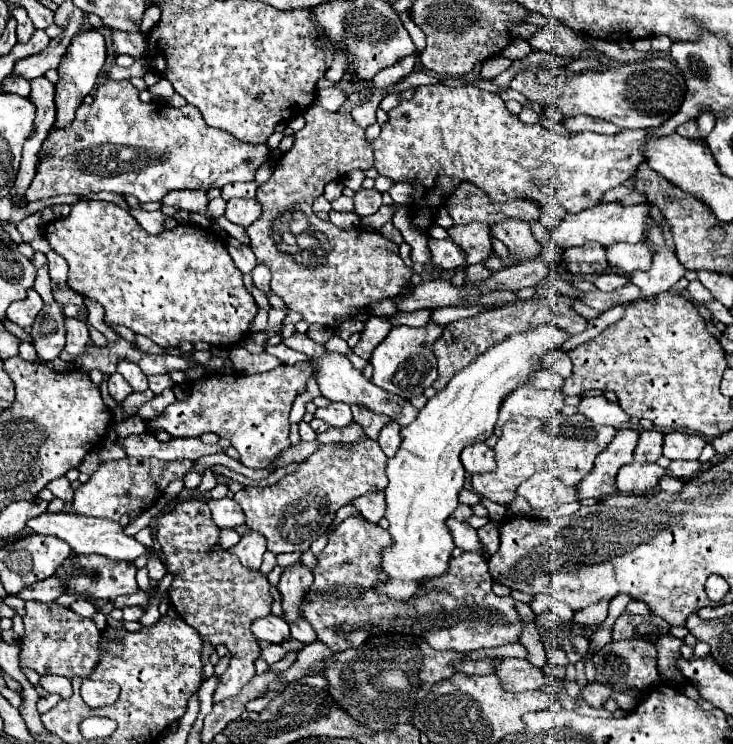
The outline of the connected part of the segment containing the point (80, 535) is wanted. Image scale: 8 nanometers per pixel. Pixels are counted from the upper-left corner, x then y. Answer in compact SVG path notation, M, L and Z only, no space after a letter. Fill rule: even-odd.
M43 513L35 519L31 519L27 525L35 533L53 535L53 537L59 537L59 539L67 541L77 555L93 555L95 553L95 555L105 555L109 559L117 559L117 561L121 561L121 559L123 561L133 561L139 555L147 555L149 557L149 563L147 563L149 577L157 579L157 581L163 579L163 561L159 559L159 555L153 549L147 549L145 545L141 545L135 537L127 535L123 531L123 527L115 521L95 519L95 517L81 517L81 515L75 515L75 513Z

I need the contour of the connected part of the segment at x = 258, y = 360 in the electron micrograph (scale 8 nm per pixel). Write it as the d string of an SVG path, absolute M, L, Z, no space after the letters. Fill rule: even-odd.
M237 345L231 349L229 355L233 369L237 373L243 375L255 375L255 373L263 373L263 371L271 371L277 365L281 365L281 361L269 353L261 353L261 355L251 355L243 345Z

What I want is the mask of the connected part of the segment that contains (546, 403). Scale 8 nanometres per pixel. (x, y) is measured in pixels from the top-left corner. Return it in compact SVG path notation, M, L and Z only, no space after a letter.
M517 387L503 399L499 409L499 421L501 427L505 421L523 415L523 417L537 417L545 419L563 409L563 393L561 391L537 391L531 387Z

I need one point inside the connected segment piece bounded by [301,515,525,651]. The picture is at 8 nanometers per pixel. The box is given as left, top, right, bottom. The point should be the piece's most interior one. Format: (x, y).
(463, 614)

